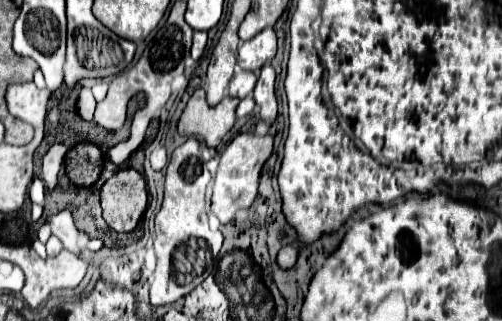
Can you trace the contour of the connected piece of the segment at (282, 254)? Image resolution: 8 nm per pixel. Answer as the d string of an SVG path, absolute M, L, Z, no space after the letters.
M285 245L277 255L277 265L281 269L291 269L297 261L297 249L293 245Z

